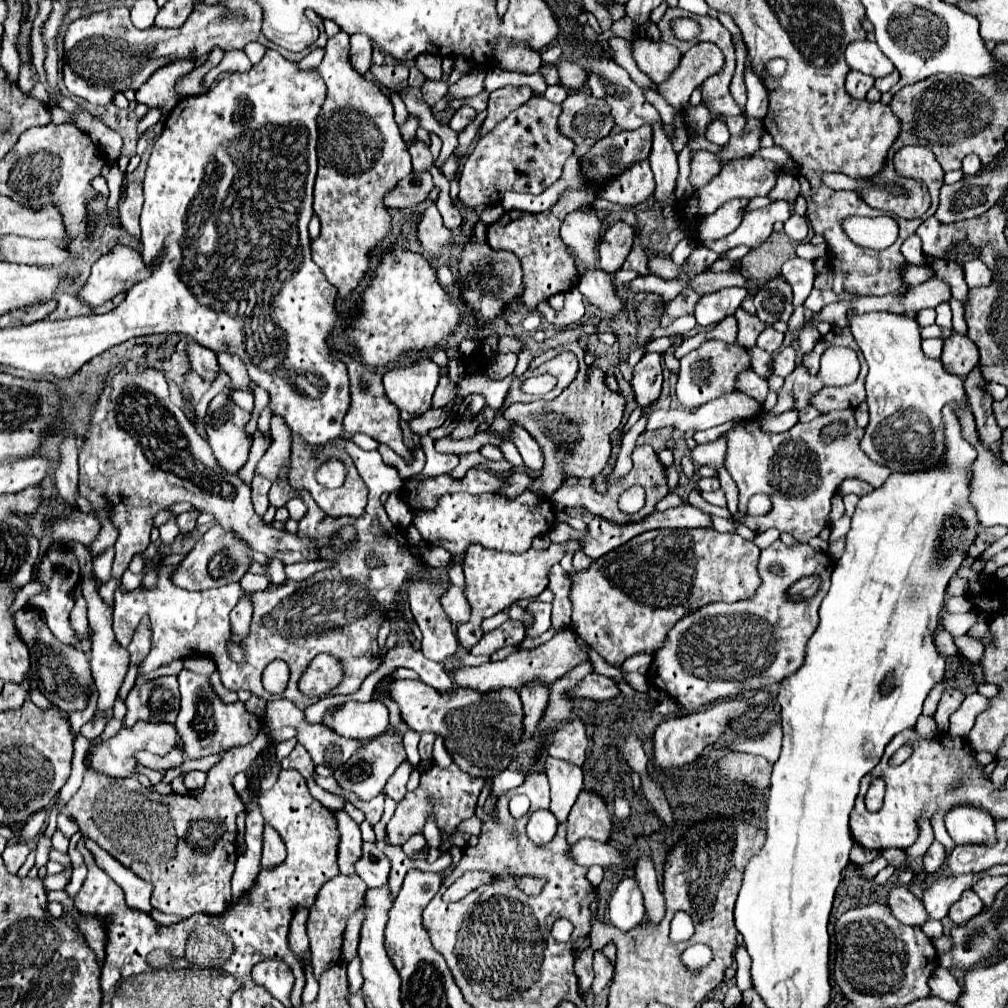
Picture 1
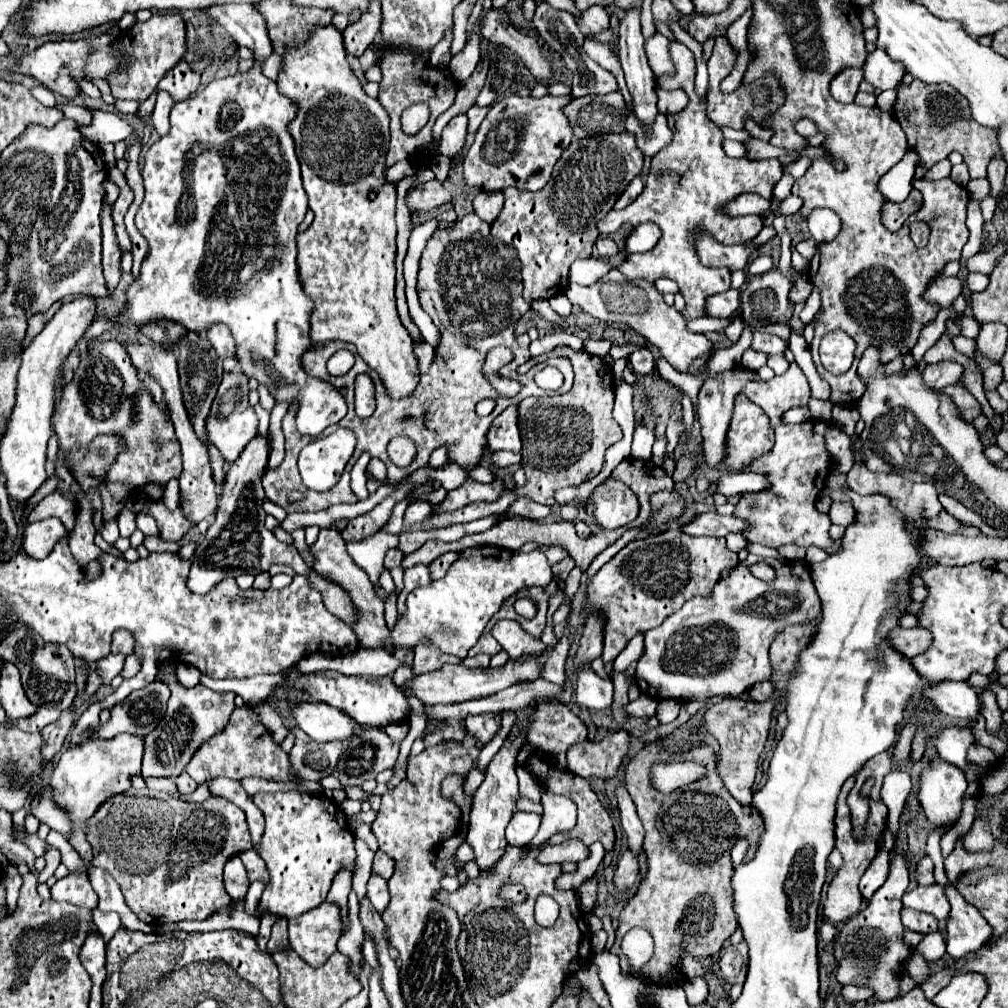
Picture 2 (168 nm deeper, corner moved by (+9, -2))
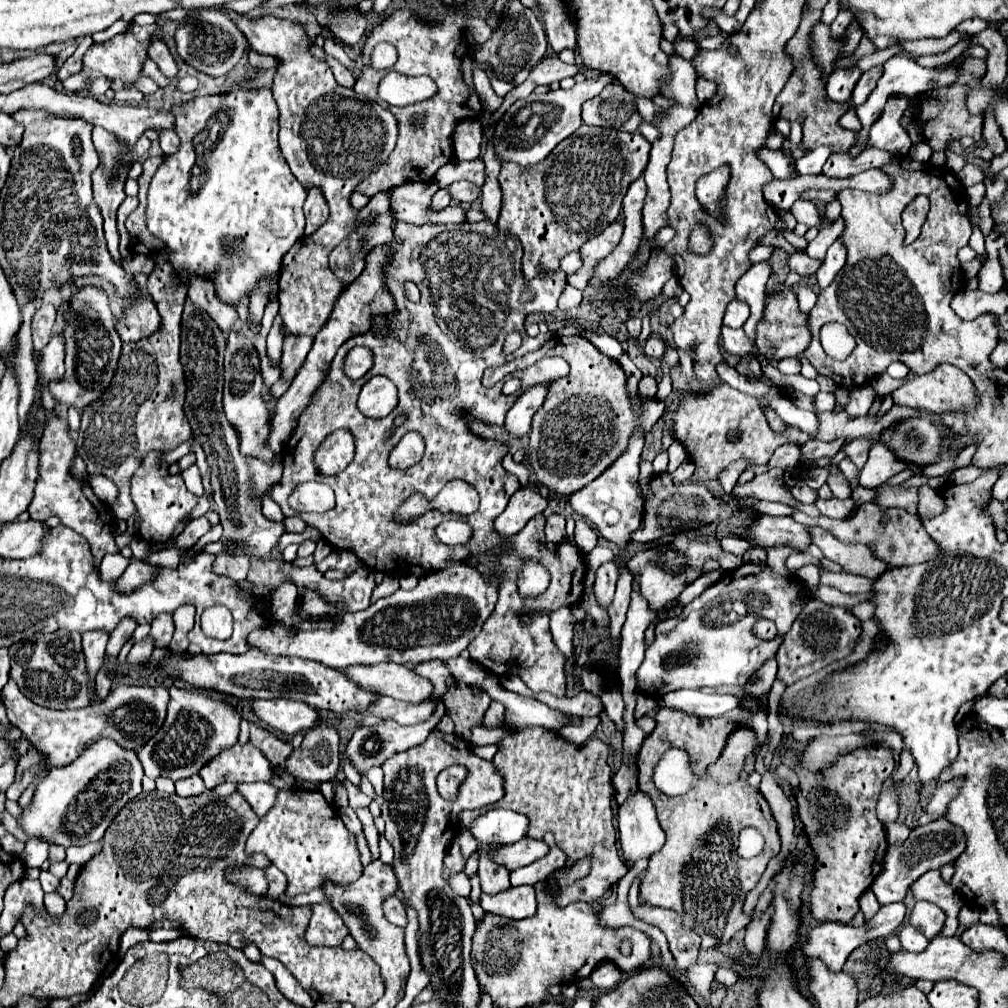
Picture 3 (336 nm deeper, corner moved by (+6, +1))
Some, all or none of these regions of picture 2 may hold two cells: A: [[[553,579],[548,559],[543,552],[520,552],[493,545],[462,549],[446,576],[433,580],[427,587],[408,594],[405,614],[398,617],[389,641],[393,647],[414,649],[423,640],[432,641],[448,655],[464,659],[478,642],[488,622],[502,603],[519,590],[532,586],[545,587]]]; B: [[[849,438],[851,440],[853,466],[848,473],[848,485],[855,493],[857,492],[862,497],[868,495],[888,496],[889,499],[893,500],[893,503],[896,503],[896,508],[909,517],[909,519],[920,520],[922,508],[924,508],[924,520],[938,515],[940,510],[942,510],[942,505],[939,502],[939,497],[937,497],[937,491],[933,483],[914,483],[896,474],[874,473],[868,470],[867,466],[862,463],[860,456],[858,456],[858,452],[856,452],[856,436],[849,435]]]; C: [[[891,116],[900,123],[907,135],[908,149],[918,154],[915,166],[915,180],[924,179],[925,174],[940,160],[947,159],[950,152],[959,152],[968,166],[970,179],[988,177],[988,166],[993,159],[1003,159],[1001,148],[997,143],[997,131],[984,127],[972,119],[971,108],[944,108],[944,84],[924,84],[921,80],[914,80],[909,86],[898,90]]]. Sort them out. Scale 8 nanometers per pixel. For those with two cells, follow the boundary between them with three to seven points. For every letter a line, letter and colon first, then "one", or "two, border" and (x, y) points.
A: one
B: one
C: one

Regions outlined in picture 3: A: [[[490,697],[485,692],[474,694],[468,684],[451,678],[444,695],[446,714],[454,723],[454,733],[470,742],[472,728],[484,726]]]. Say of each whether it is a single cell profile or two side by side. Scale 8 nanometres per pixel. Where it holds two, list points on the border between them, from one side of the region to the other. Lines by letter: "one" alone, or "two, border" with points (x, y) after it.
A: one

